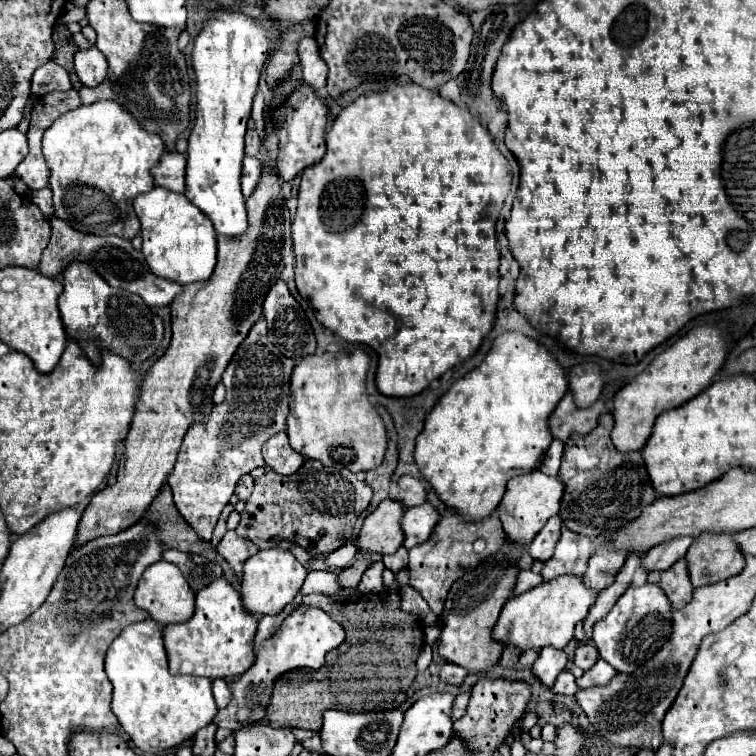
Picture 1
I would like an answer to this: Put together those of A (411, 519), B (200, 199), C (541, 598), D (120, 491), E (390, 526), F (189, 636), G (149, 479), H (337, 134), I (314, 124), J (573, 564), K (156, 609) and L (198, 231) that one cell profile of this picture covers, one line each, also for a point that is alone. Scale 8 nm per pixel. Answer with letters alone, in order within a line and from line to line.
A
B
C
D G
E
F
H
I
J
K
L

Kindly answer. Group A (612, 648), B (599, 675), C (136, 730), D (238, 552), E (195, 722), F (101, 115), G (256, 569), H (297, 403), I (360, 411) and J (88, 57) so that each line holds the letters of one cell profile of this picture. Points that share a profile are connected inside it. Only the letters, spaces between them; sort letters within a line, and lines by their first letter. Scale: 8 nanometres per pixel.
A
B
C E
D
F
G
H I
J

